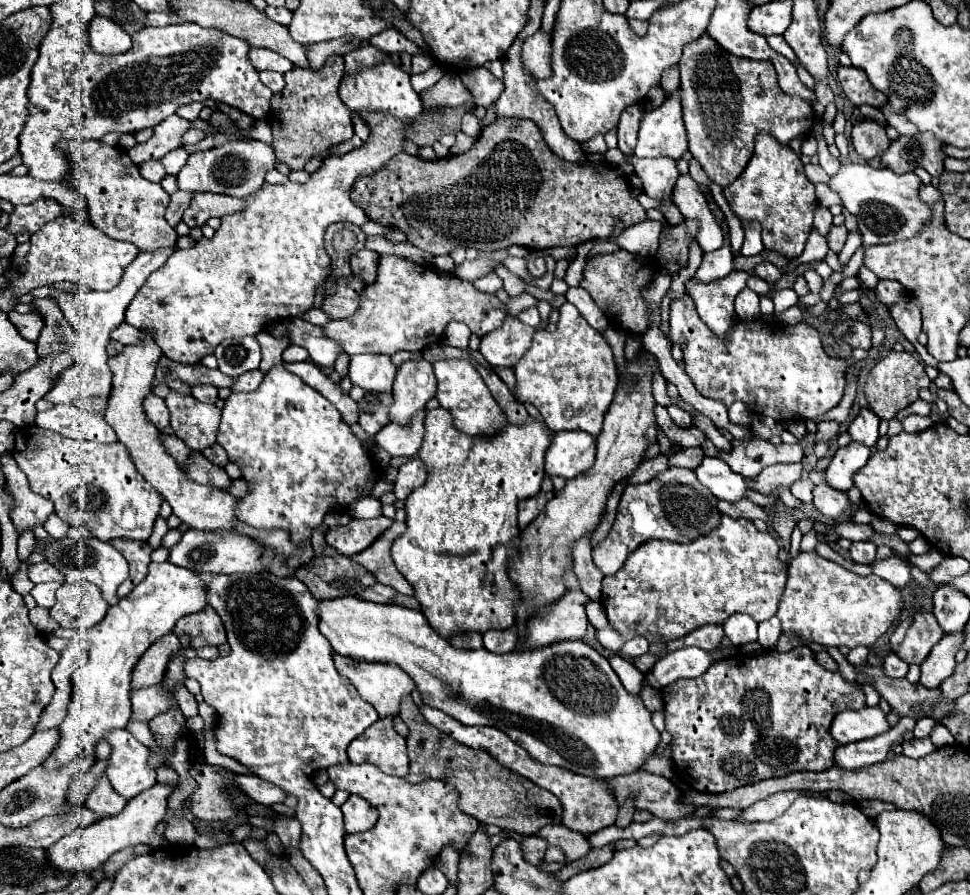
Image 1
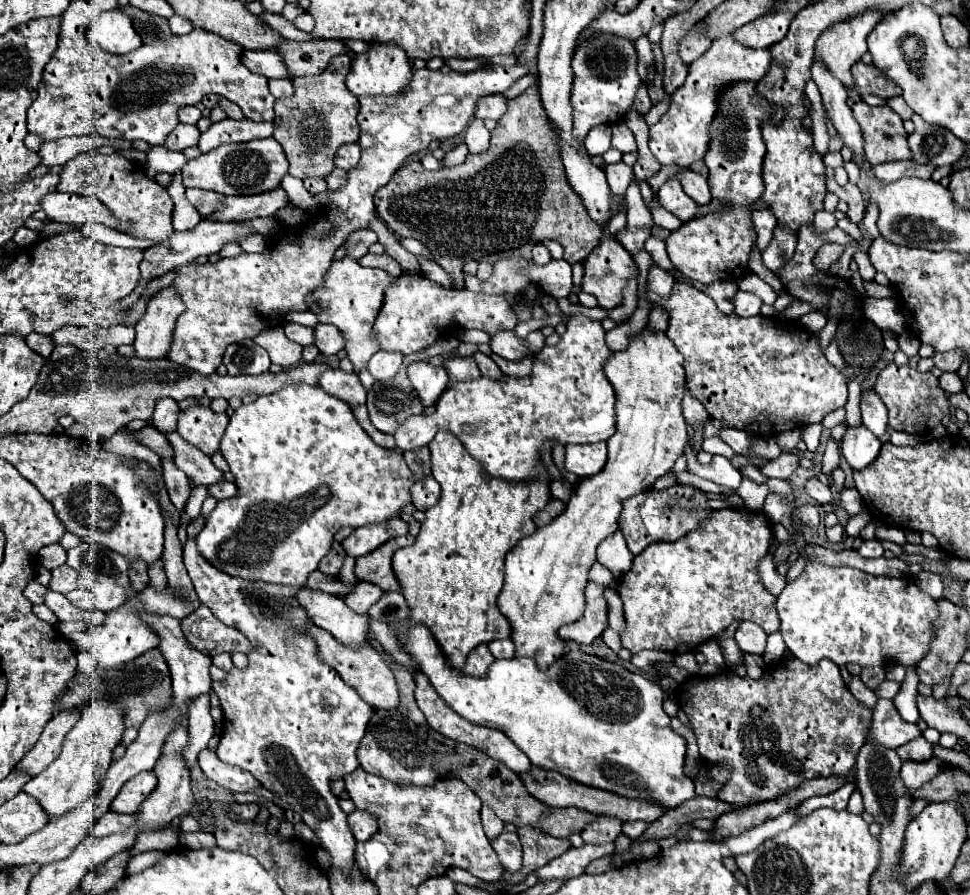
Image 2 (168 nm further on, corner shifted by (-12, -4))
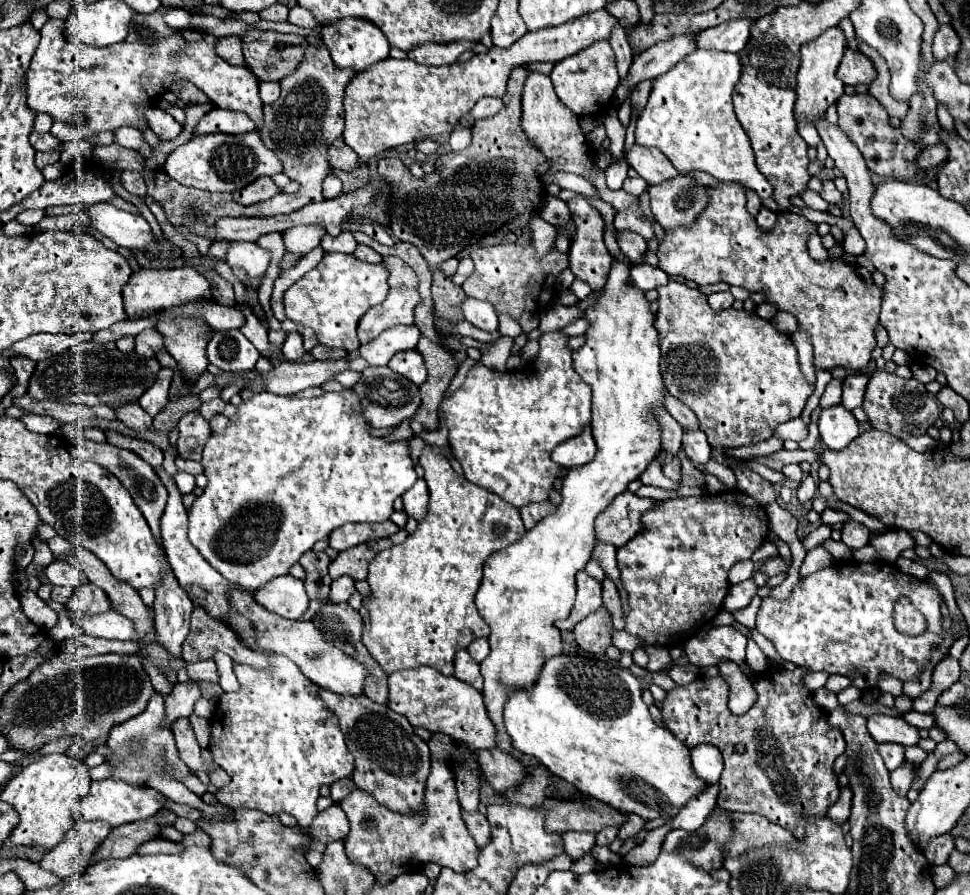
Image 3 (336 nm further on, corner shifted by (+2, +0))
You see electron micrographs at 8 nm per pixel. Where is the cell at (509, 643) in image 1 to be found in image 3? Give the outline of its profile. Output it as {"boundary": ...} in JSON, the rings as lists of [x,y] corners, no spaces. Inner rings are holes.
{"boundary":[[[476,639],[476,641],[472,641],[470,645],[468,645],[468,653],[480,663],[482,659],[486,659],[488,657],[488,653],[490,653],[490,645],[488,645],[488,639]]]}

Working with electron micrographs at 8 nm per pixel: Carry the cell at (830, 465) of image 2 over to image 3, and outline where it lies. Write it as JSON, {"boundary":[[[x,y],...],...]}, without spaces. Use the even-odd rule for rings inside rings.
{"boundary":[[[808,475],[808,477],[800,483],[800,487],[798,487],[798,491],[796,491],[796,497],[798,497],[800,503],[806,503],[806,501],[810,501],[810,499],[814,497],[814,493],[816,493],[816,483],[814,483],[812,475]]]}

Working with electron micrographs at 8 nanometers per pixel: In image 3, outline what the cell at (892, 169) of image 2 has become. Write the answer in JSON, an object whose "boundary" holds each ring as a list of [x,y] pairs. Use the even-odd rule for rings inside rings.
{"boundary":[[[934,145],[934,147],[928,147],[924,149],[918,159],[916,159],[916,165],[920,169],[932,169],[932,167],[938,167],[942,161],[946,161],[948,157],[948,147],[944,145]]]}

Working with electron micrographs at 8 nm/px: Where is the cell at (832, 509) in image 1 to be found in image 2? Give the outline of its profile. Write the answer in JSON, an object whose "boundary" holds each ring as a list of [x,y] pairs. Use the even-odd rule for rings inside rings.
{"boundary":[[[812,477],[812,479],[806,481],[804,491],[806,491],[816,503],[820,503],[820,505],[824,505],[824,503],[832,503],[832,501],[834,501],[834,495],[832,495],[830,487],[828,487],[828,485],[822,485],[816,477]]]}

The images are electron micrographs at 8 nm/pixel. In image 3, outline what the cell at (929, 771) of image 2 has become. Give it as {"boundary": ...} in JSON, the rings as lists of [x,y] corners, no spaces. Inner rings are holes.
{"boundary":[[[902,763],[900,767],[896,767],[892,773],[890,773],[890,779],[892,779],[892,787],[898,795],[906,795],[912,781],[914,781],[914,765],[910,767],[910,763]]]}

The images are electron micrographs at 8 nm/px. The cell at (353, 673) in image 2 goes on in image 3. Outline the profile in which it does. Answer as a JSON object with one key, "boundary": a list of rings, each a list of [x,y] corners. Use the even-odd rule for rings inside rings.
{"boundary":[[[232,591],[230,599],[232,599],[232,607],[254,623],[254,627],[258,631],[260,649],[268,649],[278,655],[286,655],[300,667],[300,671],[304,675],[308,675],[308,679],[318,683],[322,689],[328,689],[338,695],[362,695],[362,691],[364,691],[362,687],[364,687],[364,679],[368,677],[368,669],[358,659],[348,657],[348,653],[344,653],[340,647],[328,643],[324,639],[324,635],[320,633],[320,629],[316,629],[316,625],[312,625],[312,621],[290,621],[276,613],[270,613],[264,607],[260,607],[252,599],[252,595],[246,591]]]}

